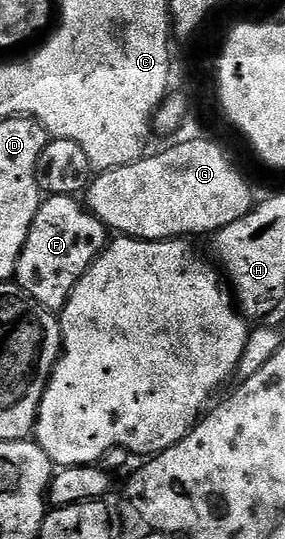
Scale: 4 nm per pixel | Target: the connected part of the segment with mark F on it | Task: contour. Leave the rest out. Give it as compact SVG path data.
M47 196L38 206L28 239L18 260L16 284L23 294L45 309L60 311L68 303L76 283L106 249L108 230L77 196Z

